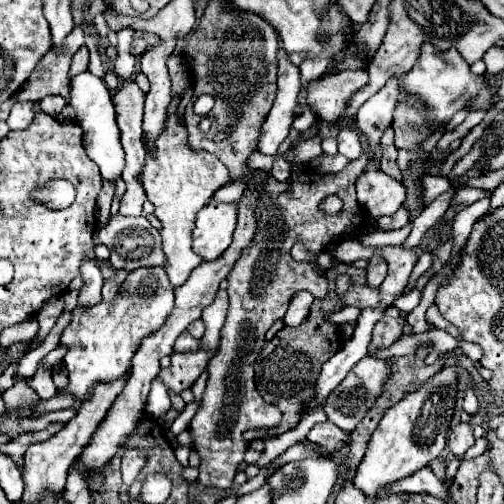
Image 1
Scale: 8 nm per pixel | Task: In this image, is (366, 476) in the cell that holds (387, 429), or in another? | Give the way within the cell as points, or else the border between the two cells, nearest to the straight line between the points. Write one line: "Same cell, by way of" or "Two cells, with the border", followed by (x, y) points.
Same cell, by way of (378, 453)

